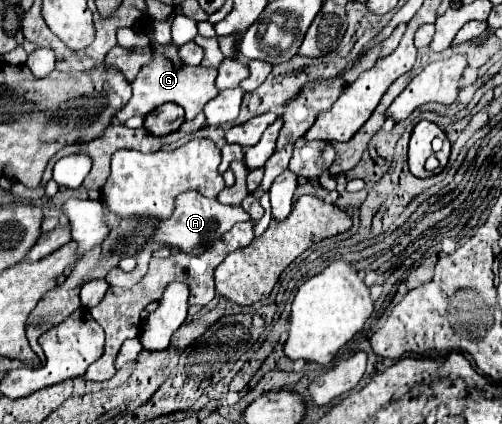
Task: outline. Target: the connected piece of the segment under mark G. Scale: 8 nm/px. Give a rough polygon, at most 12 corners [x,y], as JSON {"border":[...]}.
{"border":[[154,47],[116,121],[178,103],[194,119],[214,99],[216,71]]}

